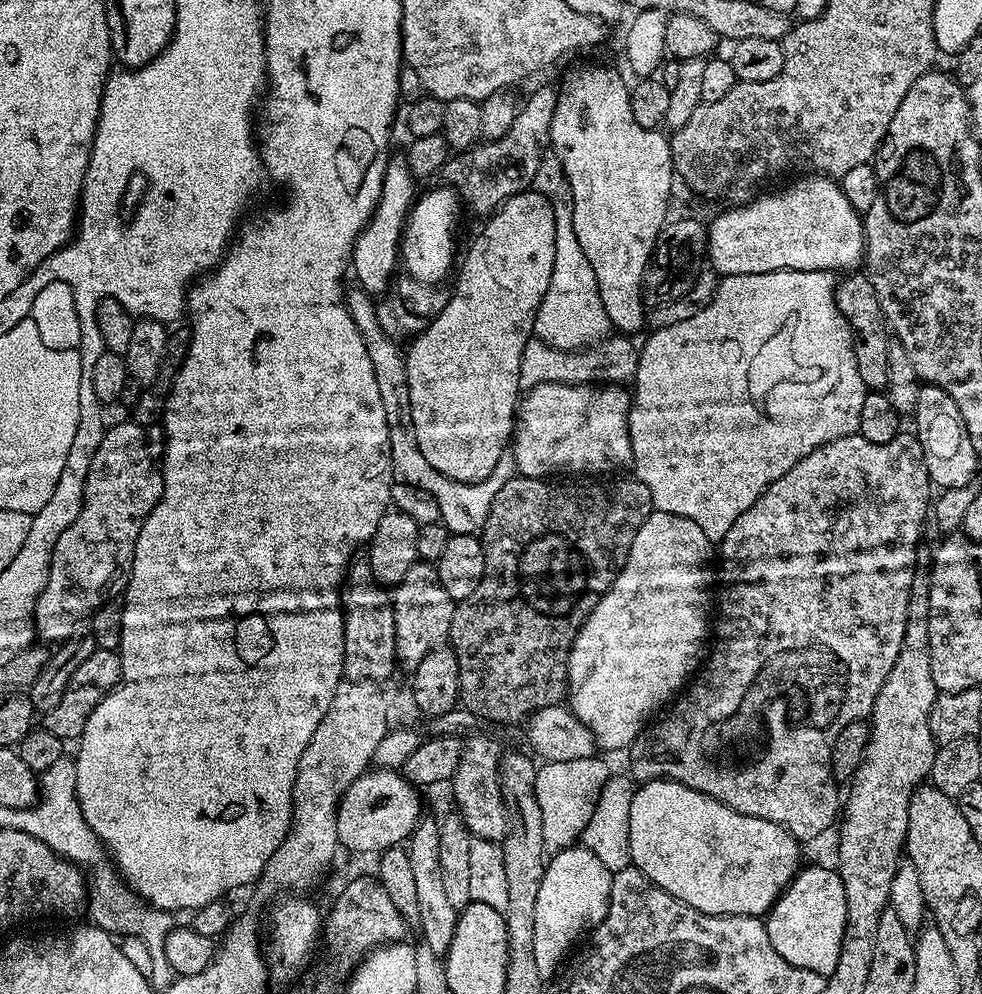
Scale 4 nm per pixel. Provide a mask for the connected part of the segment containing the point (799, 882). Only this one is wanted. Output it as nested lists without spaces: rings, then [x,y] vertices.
[[[820,864],[801,867],[766,913],[766,927],[774,950],[790,966],[802,966],[802,970],[814,970],[814,974],[827,978],[838,966],[842,934],[846,930],[846,890],[839,871]]]

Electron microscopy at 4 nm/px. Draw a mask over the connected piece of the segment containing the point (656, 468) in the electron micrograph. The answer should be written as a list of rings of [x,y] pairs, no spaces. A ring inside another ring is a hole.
[[[767,272],[766,274],[738,274],[737,276],[723,277],[717,283],[716,293],[712,301],[694,318],[685,318],[682,322],[674,322],[674,326],[655,329],[652,337],[638,348],[636,358],[636,375],[630,395],[632,409],[628,415],[628,433],[632,447],[631,467],[636,468],[635,479],[641,480],[650,490],[653,509],[657,512],[678,514],[682,518],[690,518],[690,522],[702,526],[702,534],[713,542],[723,540],[726,530],[734,526],[734,522],[790,466],[794,466],[806,454],[818,450],[826,442],[834,442],[838,438],[854,436],[858,433],[858,414],[862,414],[865,387],[862,378],[858,378],[858,362],[854,362],[854,342],[852,331],[842,318],[842,310],[836,305],[837,277],[830,272],[802,272],[799,273],[800,284],[787,284],[785,273]],[[769,408],[772,412],[784,412],[788,420],[771,420],[764,411]]]

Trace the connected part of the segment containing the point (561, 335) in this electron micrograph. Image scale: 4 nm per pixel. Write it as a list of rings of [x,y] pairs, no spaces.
[[[546,154],[540,160],[538,174],[534,174],[531,187],[548,199],[554,210],[554,270],[550,274],[550,286],[546,286],[546,294],[538,306],[538,314],[534,318],[532,335],[535,339],[546,342],[546,346],[554,346],[563,352],[578,352],[599,345],[613,331],[610,318],[606,314],[606,306],[602,306],[602,294],[598,294],[598,278],[594,278],[594,269],[586,262],[586,254],[582,254],[582,246],[578,246],[578,238],[572,229],[572,191],[570,182],[562,170],[562,162],[558,162],[555,154]]]

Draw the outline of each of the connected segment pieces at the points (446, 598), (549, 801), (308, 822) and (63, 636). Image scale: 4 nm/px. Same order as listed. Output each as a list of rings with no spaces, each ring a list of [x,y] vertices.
[[[418,562],[410,566],[406,578],[395,585],[391,593],[394,610],[394,638],[396,639],[396,658],[401,669],[411,670],[430,654],[430,650],[441,647],[448,640],[450,622],[454,618],[457,601],[442,590],[442,582],[432,562]]]
[[[599,755],[574,758],[571,762],[544,762],[536,769],[534,792],[542,814],[542,842],[549,853],[573,847],[593,817],[599,795],[610,777],[608,764]]]
[[[341,680],[334,702],[330,702],[330,710],[326,710],[322,722],[318,722],[318,730],[314,730],[306,750],[302,750],[302,762],[298,762],[292,791],[292,829],[286,834],[282,846],[274,850],[274,858],[266,862],[260,875],[258,889],[262,895],[279,897],[310,887],[338,853],[340,839],[336,807],[345,792],[355,785],[352,783],[370,768],[378,742],[390,729],[388,704],[380,688],[374,680]]]
[[[131,422],[116,424],[113,428],[111,425],[105,431],[102,442],[98,442],[98,450],[94,450],[94,458],[86,474],[84,501],[79,509],[78,518],[74,518],[74,522],[70,522],[68,528],[62,530],[62,538],[58,538],[52,551],[46,586],[32,615],[36,635],[41,641],[49,640],[44,642],[56,646],[72,639],[77,635],[79,628],[76,627],[83,620],[85,623],[105,600],[119,593],[127,585],[138,534],[142,534],[146,518],[160,500],[163,485],[157,461],[147,452],[145,429]]]

